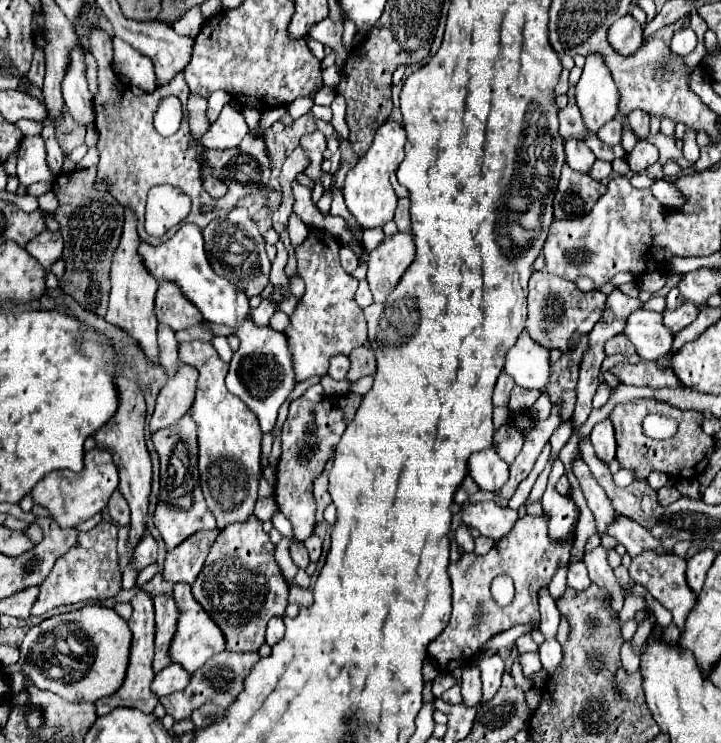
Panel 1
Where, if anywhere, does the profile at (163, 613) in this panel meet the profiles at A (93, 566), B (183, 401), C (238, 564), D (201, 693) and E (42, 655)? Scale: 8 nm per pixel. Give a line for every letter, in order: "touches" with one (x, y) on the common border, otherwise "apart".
A: apart
B: apart
C: apart
D: apart
E: apart

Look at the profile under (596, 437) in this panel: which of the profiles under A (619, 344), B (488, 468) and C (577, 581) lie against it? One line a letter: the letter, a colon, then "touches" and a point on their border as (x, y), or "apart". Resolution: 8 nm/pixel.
A: apart
B: apart
C: apart

